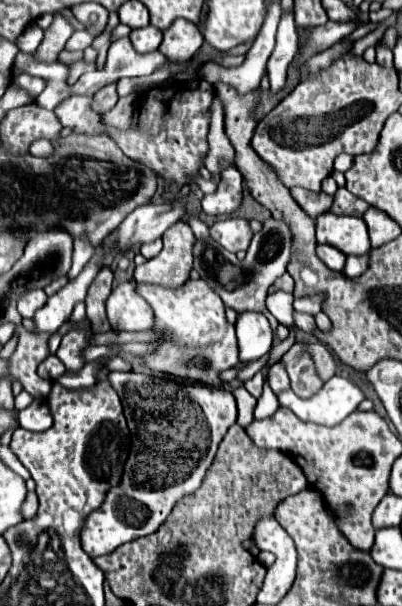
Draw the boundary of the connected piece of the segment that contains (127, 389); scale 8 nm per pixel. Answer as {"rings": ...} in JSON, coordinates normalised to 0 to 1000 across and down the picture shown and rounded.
{"rings":[[[276,614],[271,630],[301,657],[306,683],[316,690],[316,703],[331,719],[331,739],[316,752],[296,802],[281,802],[266,812],[256,832],[236,845],[226,845],[221,855],[211,855],[211,865],[201,871],[197,881],[201,901],[226,921],[276,914],[286,904],[296,904],[311,894],[391,878],[391,871],[410,861],[435,828],[460,815],[485,812],[485,805],[505,795],[505,785],[530,762],[545,729],[555,726],[570,703],[585,700],[590,693],[585,657],[575,647],[555,640],[525,640],[485,630],[445,634],[435,627],[410,627],[336,614]]]}

